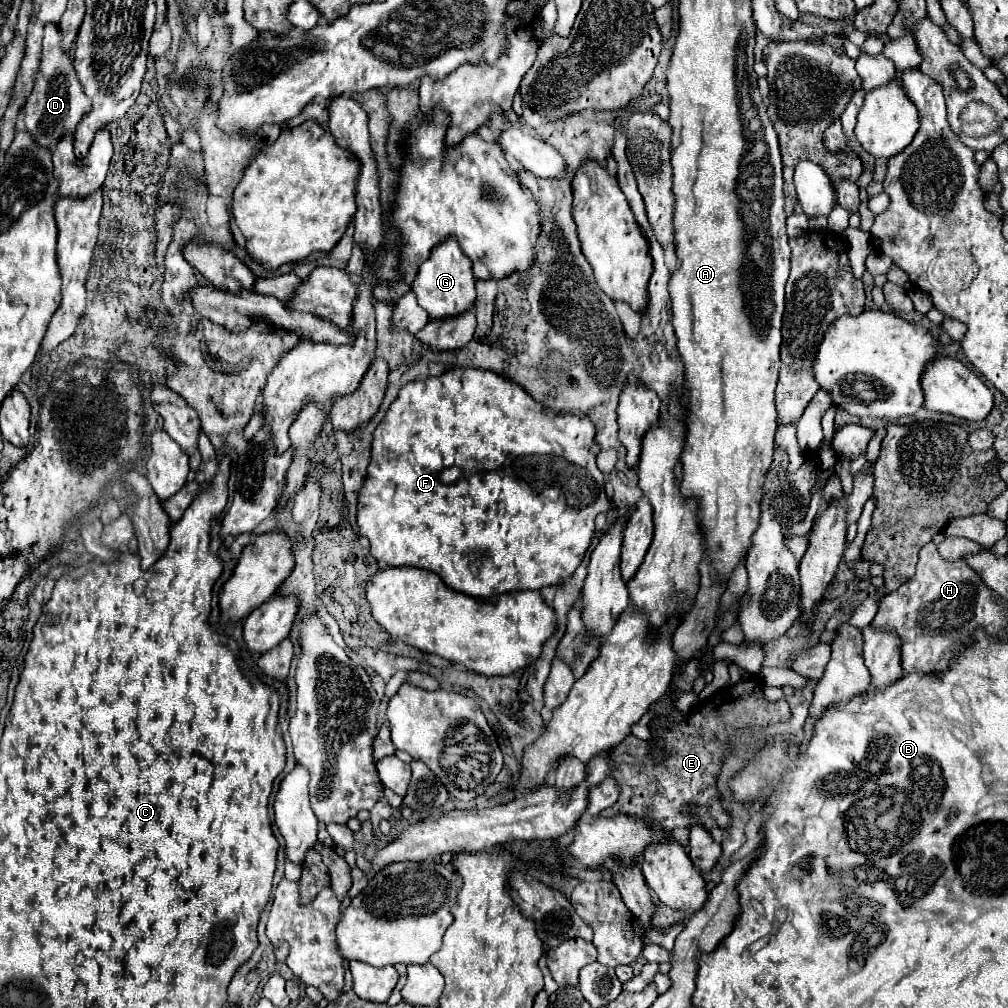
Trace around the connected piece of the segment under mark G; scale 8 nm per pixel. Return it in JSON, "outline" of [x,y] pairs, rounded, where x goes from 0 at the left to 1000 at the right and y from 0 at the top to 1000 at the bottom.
{"outline":[[[442,238],[437,244],[433,244],[427,252],[427,256],[417,264],[415,274],[409,282],[409,288],[415,296],[415,302],[425,310],[427,317],[440,317],[456,313],[470,304],[470,272],[468,272],[468,260],[460,250],[456,248],[452,238]]]}

